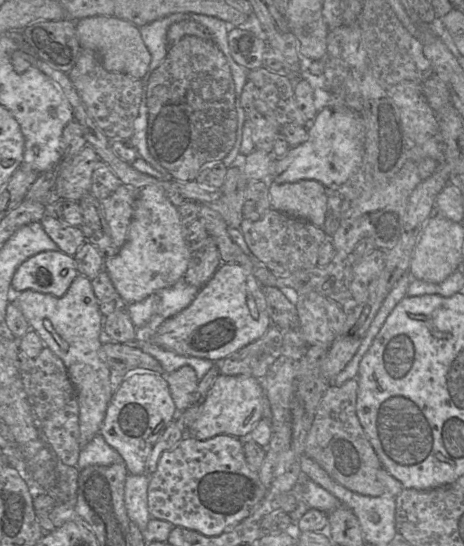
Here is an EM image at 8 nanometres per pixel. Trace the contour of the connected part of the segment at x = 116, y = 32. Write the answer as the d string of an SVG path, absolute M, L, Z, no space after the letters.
M93 16L75 21L76 32L82 48L98 54L104 68L110 72L142 79L149 69L151 55L142 40L139 27L115 16Z

